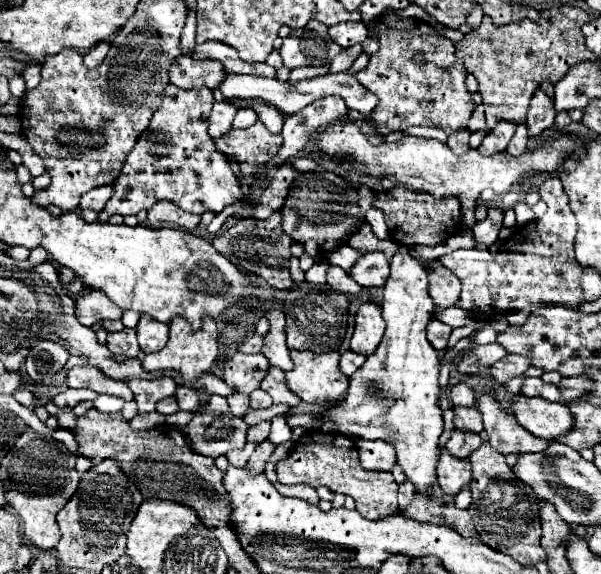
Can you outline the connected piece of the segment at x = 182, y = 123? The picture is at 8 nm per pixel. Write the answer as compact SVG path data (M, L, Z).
M168 85L162 95L162 105L154 113L148 129L136 141L136 147L126 157L124 169L116 179L112 199L98 213L102 223L110 215L136 215L140 209L150 209L160 199L176 203L188 213L202 215L206 211L224 209L242 199L242 189L232 173L228 159L216 151L214 141L208 135L208 115L212 111L212 91L180 89Z

